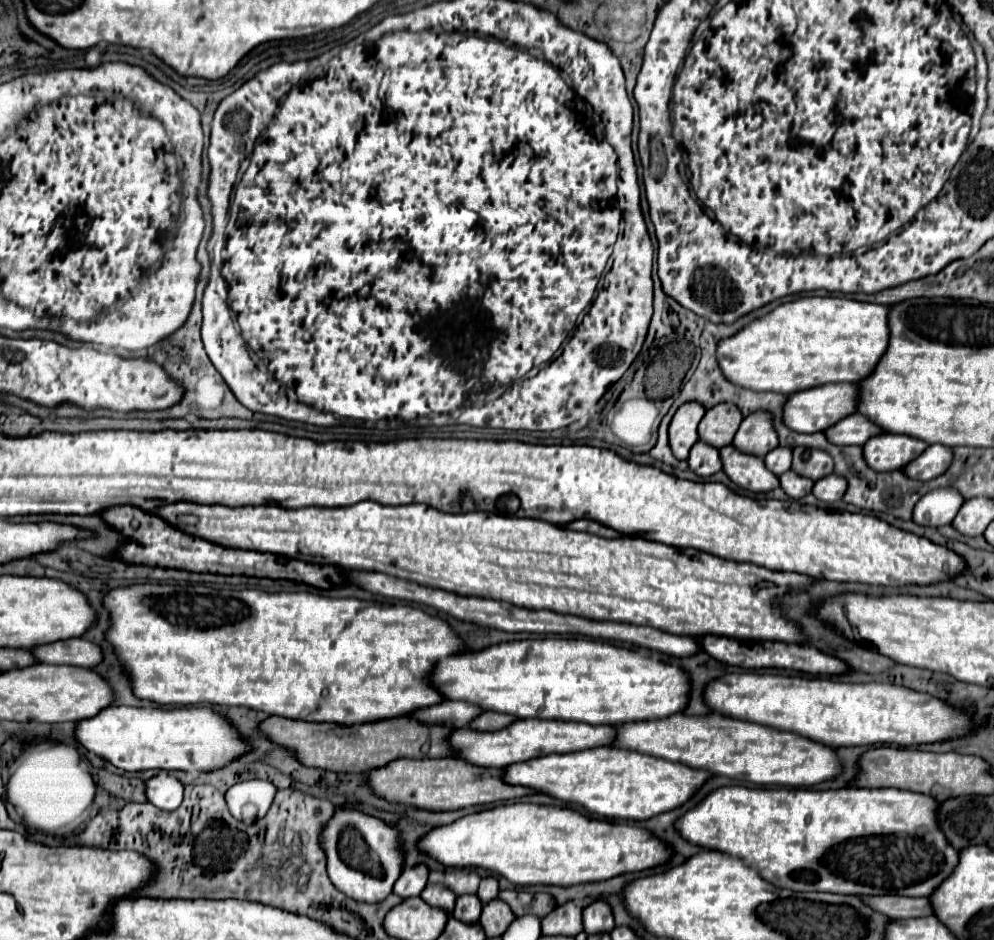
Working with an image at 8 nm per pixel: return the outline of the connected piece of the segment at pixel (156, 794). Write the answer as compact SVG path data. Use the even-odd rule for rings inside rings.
M163 771L163 773L147 779L145 785L147 785L147 789L145 789L147 801L153 803L155 807L159 807L163 811L175 811L181 805L183 783L177 777Z

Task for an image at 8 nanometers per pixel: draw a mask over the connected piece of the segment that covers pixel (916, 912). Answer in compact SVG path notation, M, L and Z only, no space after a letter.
M861 897L865 905L877 909L877 913L885 913L891 919L907 919L907 917L927 917L931 915L931 907L927 897Z

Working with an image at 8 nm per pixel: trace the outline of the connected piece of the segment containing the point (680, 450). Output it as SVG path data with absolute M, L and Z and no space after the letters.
M695 401L685 403L677 409L669 425L669 445L679 461L685 461L689 457L689 449L697 441L697 425L703 419L703 415L705 409Z

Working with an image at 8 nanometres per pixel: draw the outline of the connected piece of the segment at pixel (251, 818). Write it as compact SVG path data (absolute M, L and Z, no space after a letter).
M241 781L225 793L225 801L235 819L251 825L265 817L273 803L275 791L277 789L269 781Z

